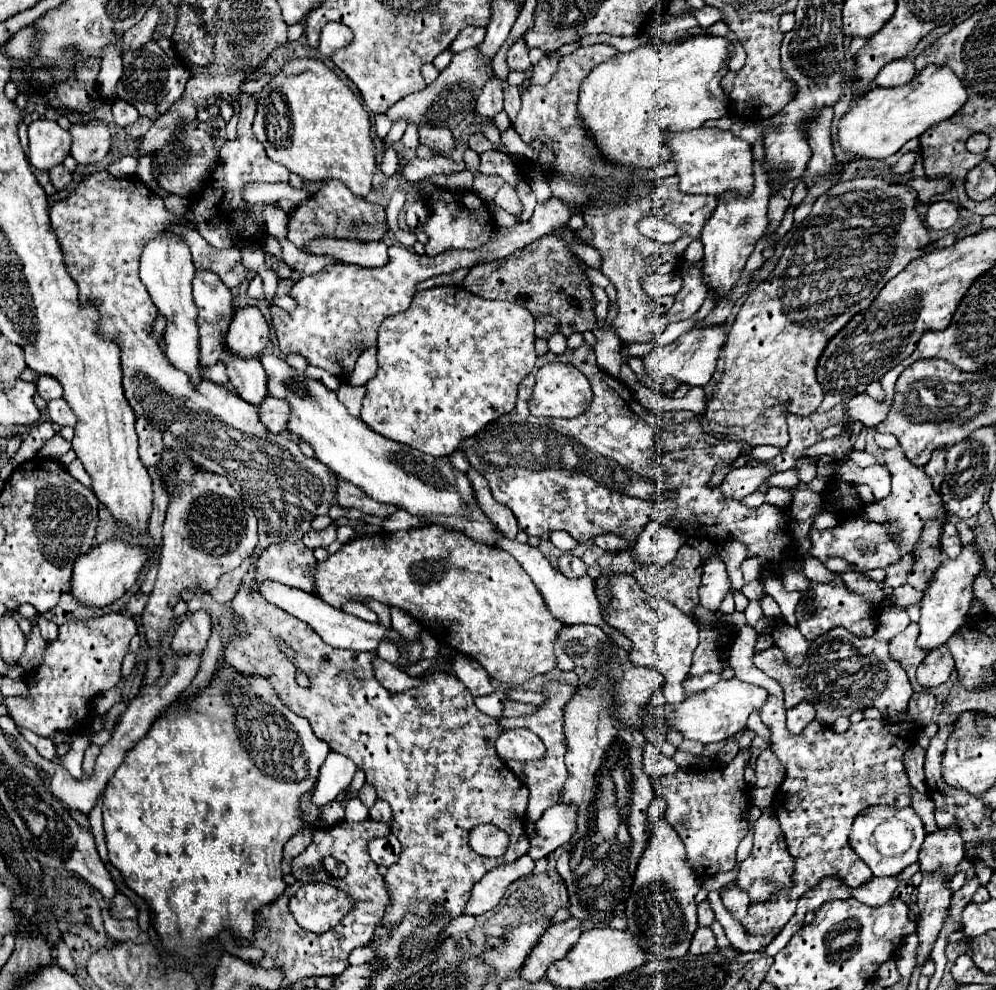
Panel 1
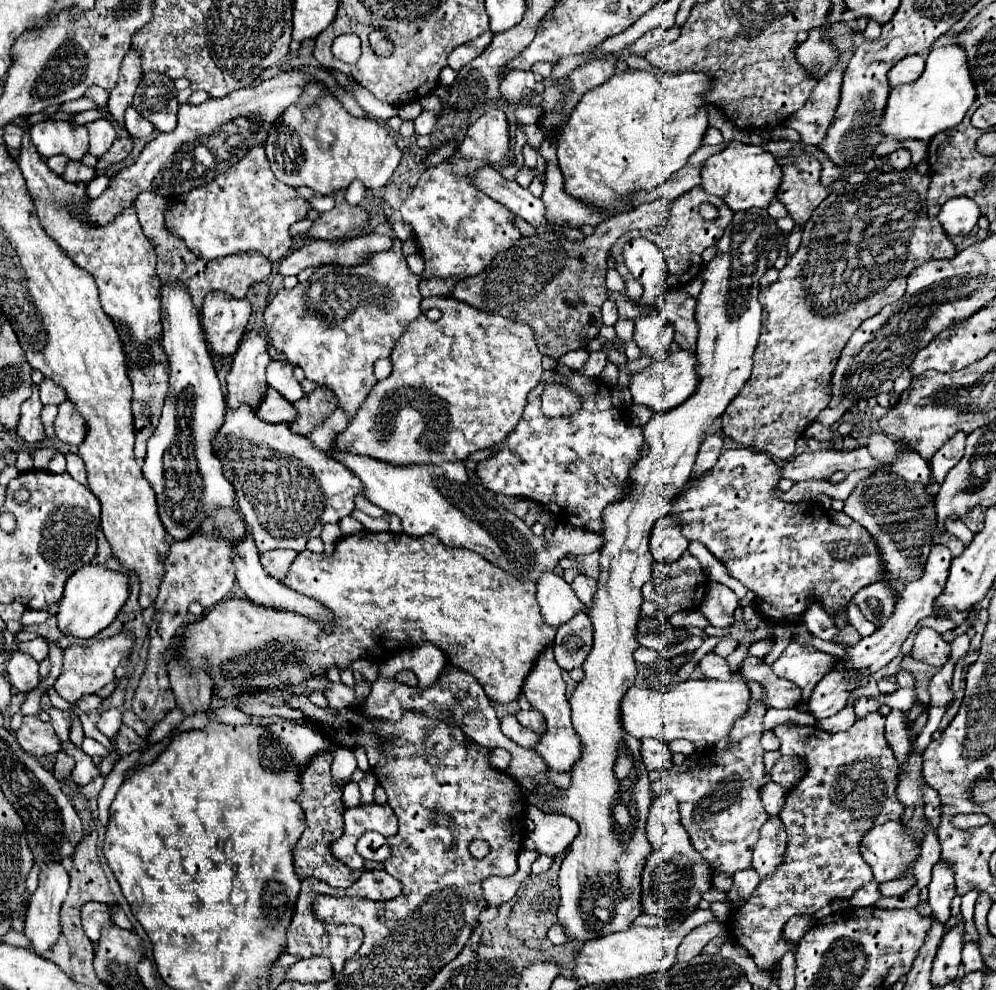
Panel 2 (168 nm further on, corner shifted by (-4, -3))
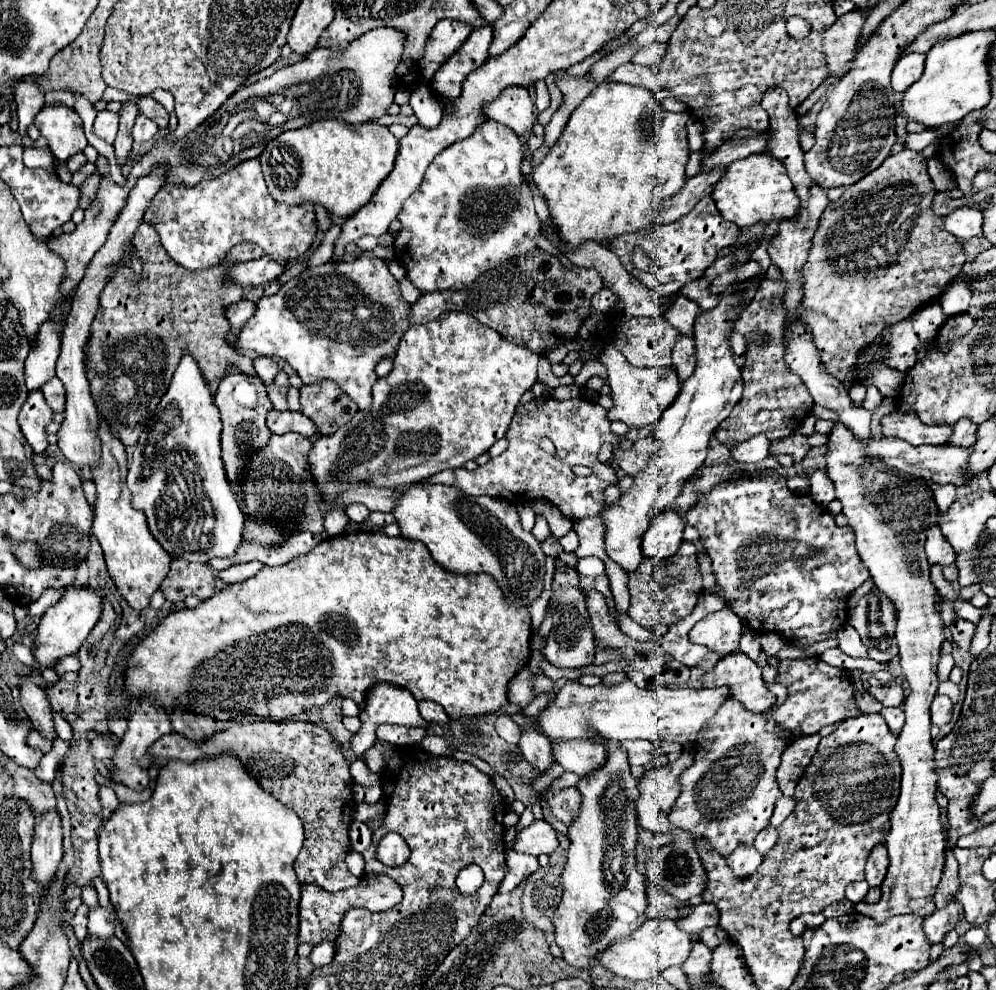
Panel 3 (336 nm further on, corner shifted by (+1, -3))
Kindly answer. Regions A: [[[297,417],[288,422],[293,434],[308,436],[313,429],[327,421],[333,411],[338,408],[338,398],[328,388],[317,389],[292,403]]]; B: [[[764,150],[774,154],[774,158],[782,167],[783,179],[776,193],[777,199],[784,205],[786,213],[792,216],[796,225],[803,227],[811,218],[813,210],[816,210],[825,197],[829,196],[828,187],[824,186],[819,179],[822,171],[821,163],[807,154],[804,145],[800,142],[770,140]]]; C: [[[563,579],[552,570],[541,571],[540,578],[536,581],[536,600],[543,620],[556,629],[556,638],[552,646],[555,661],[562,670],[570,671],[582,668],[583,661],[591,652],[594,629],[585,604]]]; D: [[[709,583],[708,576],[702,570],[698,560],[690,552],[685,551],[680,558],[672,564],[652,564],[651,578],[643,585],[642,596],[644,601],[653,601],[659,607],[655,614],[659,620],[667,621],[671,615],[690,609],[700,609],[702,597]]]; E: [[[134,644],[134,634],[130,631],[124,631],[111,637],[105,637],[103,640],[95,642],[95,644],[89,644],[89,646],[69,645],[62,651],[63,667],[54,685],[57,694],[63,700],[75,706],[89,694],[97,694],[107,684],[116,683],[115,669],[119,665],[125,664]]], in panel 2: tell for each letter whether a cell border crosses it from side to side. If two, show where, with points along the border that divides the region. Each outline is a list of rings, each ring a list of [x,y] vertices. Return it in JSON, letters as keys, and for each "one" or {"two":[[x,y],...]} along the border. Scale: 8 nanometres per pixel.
{"A":"one","B":"one","C":{"two":[[586,611],[579,611],[556,629]]},"D":"one","E":"one"}

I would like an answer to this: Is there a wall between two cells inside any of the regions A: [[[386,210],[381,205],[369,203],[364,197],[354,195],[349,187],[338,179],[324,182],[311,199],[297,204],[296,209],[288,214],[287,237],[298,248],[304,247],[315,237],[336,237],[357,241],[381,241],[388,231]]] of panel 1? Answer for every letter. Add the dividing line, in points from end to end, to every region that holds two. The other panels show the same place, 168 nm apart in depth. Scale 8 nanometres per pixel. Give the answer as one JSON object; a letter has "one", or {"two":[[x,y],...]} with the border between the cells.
{"A":"one"}

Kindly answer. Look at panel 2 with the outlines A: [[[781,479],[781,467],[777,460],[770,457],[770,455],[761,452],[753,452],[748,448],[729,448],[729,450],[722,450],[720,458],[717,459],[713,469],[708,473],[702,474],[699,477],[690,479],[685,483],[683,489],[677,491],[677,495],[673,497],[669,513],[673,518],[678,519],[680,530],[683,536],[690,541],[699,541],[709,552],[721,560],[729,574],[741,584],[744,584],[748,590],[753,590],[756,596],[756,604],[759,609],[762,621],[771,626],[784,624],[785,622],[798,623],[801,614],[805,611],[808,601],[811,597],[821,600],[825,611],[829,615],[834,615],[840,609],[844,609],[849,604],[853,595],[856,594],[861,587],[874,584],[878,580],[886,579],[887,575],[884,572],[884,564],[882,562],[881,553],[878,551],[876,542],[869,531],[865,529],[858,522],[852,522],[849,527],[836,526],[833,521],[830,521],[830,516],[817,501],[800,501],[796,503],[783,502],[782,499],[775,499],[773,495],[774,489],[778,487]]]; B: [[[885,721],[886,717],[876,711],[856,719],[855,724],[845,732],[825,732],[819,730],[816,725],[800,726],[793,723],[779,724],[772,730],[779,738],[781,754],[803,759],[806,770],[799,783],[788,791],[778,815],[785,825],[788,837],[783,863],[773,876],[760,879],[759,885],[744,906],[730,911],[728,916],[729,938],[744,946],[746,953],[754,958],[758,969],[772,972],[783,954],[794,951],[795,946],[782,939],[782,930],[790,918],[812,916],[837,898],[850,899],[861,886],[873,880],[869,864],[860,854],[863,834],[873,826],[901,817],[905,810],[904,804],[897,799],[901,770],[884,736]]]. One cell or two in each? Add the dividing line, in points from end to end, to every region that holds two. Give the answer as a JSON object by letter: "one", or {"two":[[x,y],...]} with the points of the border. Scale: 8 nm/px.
{"A":"one","B":"one"}

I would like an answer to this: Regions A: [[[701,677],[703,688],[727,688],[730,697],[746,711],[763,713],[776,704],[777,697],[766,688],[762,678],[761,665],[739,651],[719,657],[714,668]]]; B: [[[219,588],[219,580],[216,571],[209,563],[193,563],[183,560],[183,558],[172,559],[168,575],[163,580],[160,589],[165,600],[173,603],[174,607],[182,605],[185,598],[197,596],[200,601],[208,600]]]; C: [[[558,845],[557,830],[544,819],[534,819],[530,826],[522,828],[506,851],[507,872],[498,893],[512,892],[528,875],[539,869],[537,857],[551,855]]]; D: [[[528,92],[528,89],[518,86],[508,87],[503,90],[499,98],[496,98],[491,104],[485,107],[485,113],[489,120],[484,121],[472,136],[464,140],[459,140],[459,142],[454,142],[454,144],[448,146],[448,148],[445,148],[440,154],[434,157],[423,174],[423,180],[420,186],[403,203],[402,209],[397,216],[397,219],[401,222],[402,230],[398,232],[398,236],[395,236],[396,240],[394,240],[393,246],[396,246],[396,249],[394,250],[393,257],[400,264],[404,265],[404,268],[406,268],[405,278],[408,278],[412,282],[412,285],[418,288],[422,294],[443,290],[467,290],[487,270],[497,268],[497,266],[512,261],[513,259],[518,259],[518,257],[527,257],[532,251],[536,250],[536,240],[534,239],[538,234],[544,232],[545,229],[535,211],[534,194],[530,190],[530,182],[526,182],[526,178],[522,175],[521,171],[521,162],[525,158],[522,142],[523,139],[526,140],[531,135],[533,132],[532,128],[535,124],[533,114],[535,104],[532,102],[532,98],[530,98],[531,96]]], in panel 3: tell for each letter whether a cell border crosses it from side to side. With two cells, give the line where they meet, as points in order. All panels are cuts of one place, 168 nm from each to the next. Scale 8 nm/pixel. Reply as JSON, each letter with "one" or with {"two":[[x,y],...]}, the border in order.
{"A":"one","B":"one","C":{"two":[[509,848],[523,853],[536,857]]},"D":{"two":[[489,119],[491,118],[503,125],[507,125],[522,139]]}}

